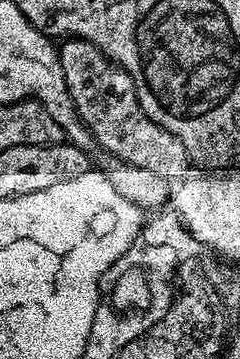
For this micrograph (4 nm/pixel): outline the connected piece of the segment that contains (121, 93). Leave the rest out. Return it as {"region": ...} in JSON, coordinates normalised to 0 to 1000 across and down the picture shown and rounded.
{"region":[[[275,111],[263,120],[242,139],[242,164],[283,234],[283,256],[329,329],[375,359],[375,376],[400,387],[413,409],[429,421],[446,418],[446,432],[567,468],[617,468],[704,501],[771,499],[796,482],[800,454],[767,401],[750,401],[717,368],[650,345],[600,312],[542,209],[508,187],[475,181],[379,117]]]}

